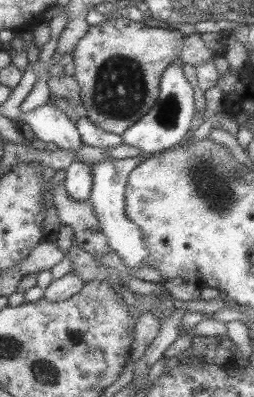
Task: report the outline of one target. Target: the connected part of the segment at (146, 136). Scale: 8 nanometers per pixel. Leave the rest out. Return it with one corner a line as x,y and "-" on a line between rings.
169,64
163,70
159,80
159,94
155,105
149,109
135,124
129,126
121,134
122,143
143,152
159,152
165,148
175,147
185,138
190,128
191,118
195,117
193,106
193,90
176,64

